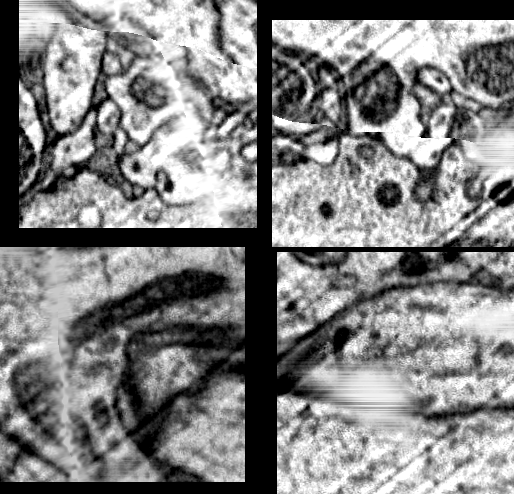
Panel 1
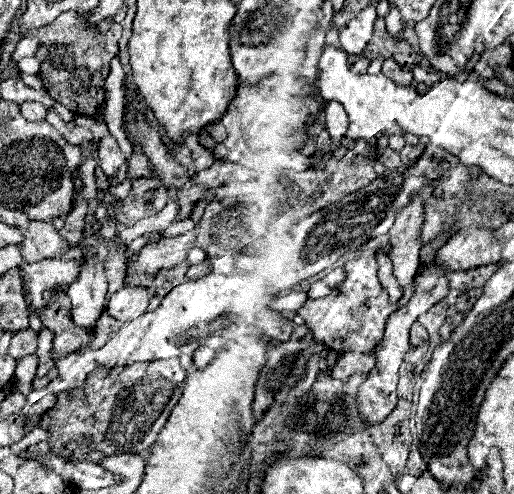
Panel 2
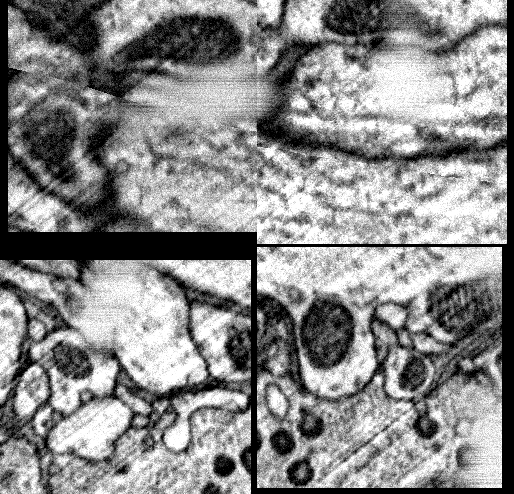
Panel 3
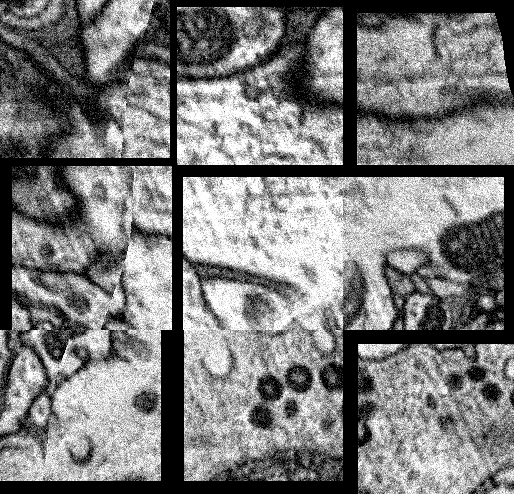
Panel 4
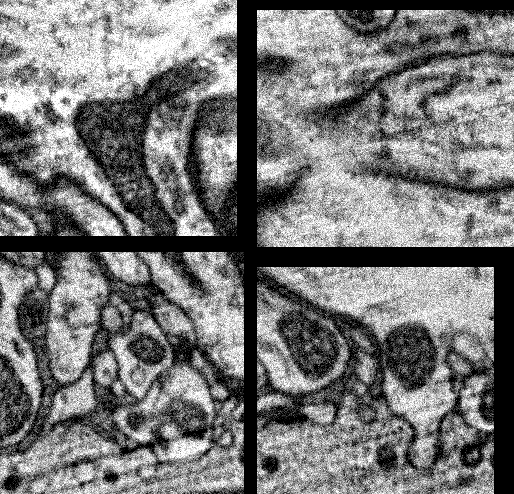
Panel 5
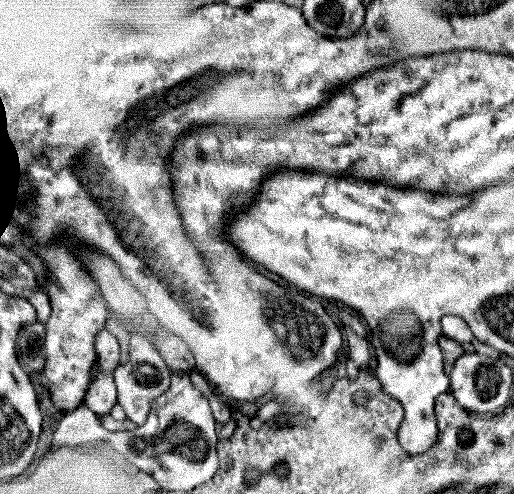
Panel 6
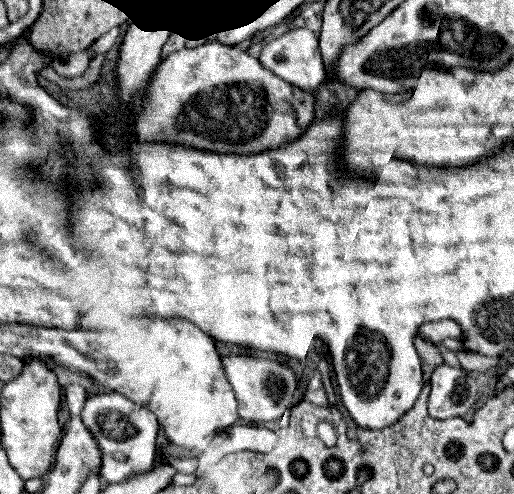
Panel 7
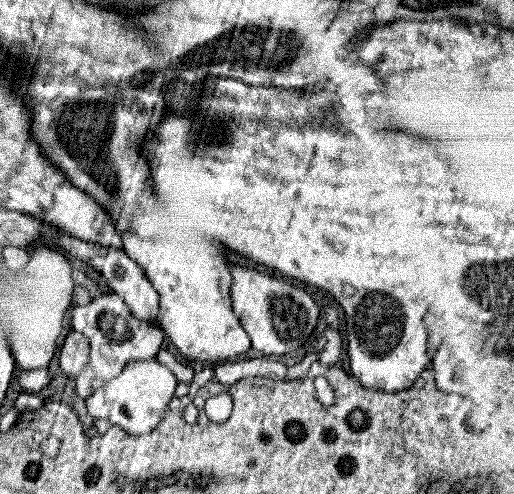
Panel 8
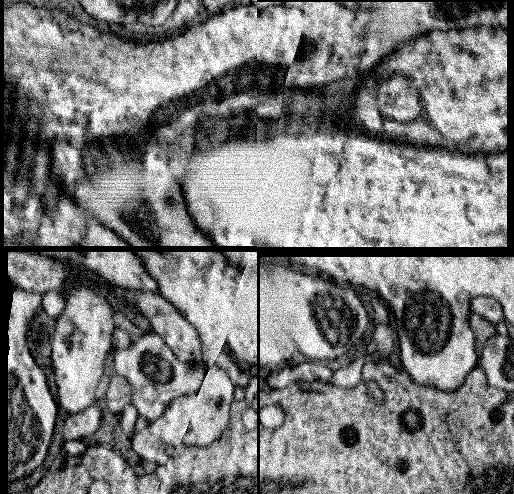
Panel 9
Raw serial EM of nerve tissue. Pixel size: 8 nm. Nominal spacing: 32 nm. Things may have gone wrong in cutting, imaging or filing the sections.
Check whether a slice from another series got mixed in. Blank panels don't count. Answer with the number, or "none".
2

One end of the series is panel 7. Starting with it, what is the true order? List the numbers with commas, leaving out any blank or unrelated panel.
7, 4, 3, 8, 9, 1, 5, 6

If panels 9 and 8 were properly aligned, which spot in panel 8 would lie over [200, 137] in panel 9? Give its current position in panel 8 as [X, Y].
[173, 105]

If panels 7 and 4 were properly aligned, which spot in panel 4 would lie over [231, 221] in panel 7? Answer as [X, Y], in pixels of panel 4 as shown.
[205, 144]

